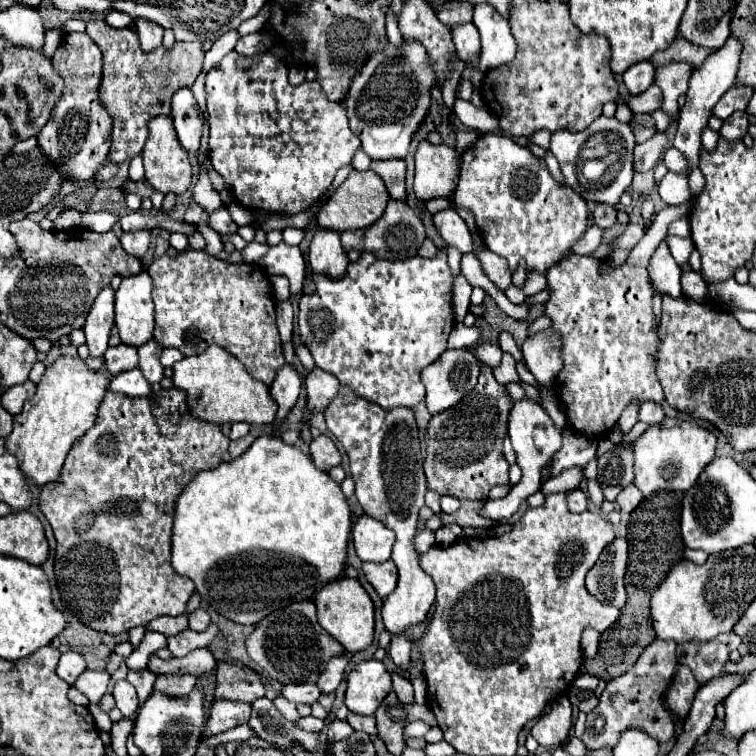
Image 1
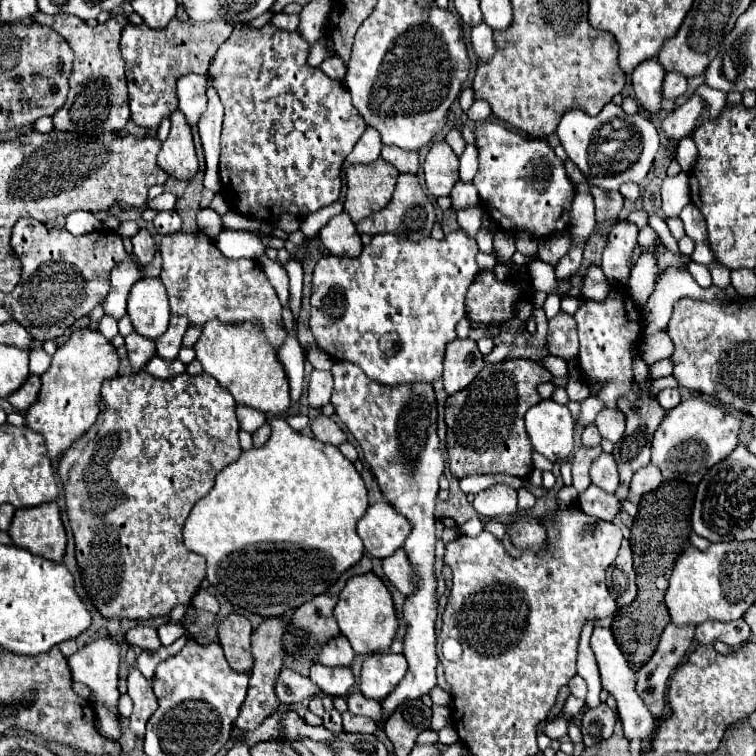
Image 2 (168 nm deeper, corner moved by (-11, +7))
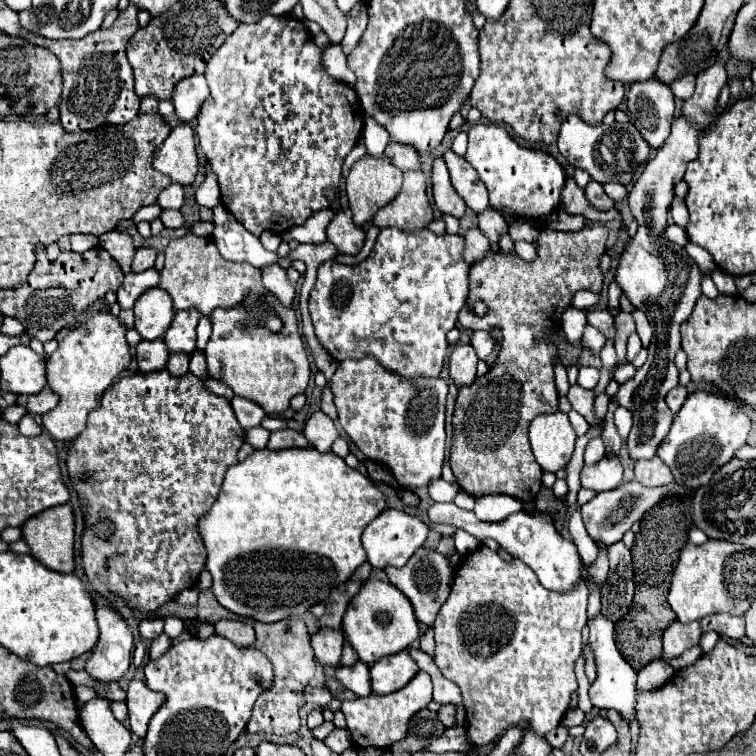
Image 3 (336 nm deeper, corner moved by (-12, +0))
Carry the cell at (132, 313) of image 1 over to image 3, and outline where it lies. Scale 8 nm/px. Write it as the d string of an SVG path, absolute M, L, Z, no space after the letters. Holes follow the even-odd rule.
M156 288L146 290L134 304L134 316L136 316L136 330L144 340L156 340L160 338L172 318L174 318L174 310L172 310L172 298L168 298L168 292Z

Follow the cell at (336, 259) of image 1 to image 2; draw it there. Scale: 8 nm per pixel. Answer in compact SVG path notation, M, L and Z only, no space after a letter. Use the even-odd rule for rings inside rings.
M345 211L327 223L319 231L319 237L327 247L327 251L337 257L357 257L363 249L355 223Z

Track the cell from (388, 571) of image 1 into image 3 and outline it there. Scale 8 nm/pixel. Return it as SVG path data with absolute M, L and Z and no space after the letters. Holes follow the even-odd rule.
M420 548L402 568L392 568L388 566L388 570L384 570L388 580L406 596L410 598L412 606L414 606L414 614L420 622L424 622L426 626L434 624L434 618L440 610L440 606L446 602L448 594L450 594L450 586L452 586L452 568L448 568L446 558L440 556L436 550L430 548Z

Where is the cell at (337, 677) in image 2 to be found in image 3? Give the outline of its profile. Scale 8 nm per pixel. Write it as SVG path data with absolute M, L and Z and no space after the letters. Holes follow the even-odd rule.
M360 660L354 666L340 666L334 672L334 680L358 696L368 696L372 692L370 678L368 678L368 664Z

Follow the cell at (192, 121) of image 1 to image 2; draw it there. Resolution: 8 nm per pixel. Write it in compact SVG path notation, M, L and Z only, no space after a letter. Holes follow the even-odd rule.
M183 75L177 81L179 111L185 115L189 125L197 125L203 109L207 107L207 79L205 75Z

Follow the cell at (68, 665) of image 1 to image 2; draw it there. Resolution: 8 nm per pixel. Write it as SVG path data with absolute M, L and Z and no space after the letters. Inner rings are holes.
M99 637L69 657L69 669L71 669L73 681L81 681L91 689L91 703L97 715L95 717L97 731L99 735L105 735L105 739L111 739L111 741L119 741L123 735L123 725L119 721L119 711L117 711L117 701L119 701L117 673L121 667L121 659L123 659L121 643L117 643L113 637Z

